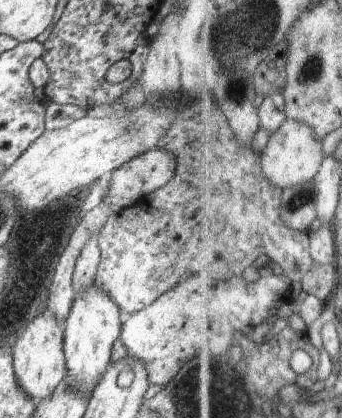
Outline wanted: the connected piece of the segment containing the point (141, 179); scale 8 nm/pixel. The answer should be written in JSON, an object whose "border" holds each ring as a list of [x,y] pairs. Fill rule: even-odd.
{"border":[[[165,147],[154,148],[111,172],[109,188],[101,203],[107,206],[110,215],[120,212],[122,209],[127,209],[132,206],[132,203],[136,204],[143,196],[168,184],[170,176],[174,176],[177,169],[177,155],[172,154],[170,150],[170,148],[166,150]]]}

